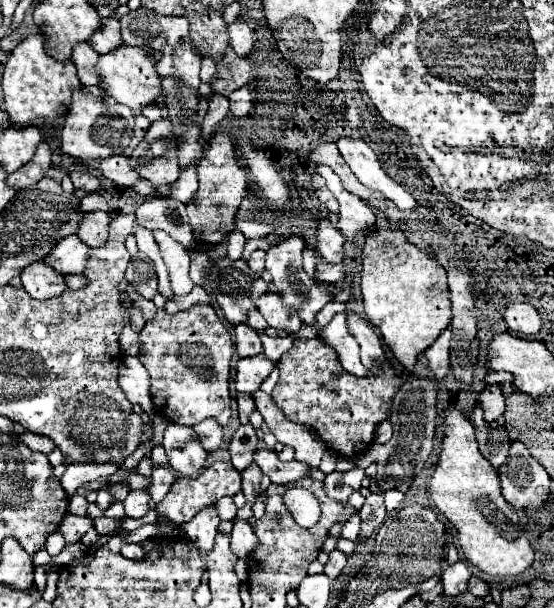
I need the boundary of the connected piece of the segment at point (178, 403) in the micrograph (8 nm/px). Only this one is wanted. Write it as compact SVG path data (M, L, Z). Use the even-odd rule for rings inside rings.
M195 305L175 315L157 311L155 319L145 323L141 335L139 359L151 377L151 399L157 411L181 425L195 425L207 417L227 423L231 417L229 369L233 341L227 327L211 305Z

